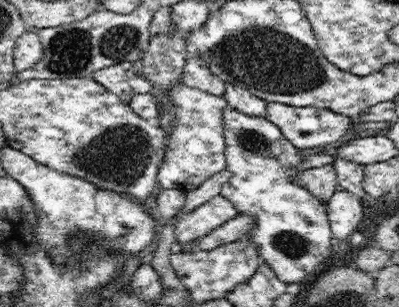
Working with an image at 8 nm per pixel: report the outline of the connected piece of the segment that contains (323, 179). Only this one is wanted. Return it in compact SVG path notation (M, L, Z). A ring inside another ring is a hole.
M333 163L305 169L294 179L312 195L315 195L322 203L328 205L337 189L337 173Z

